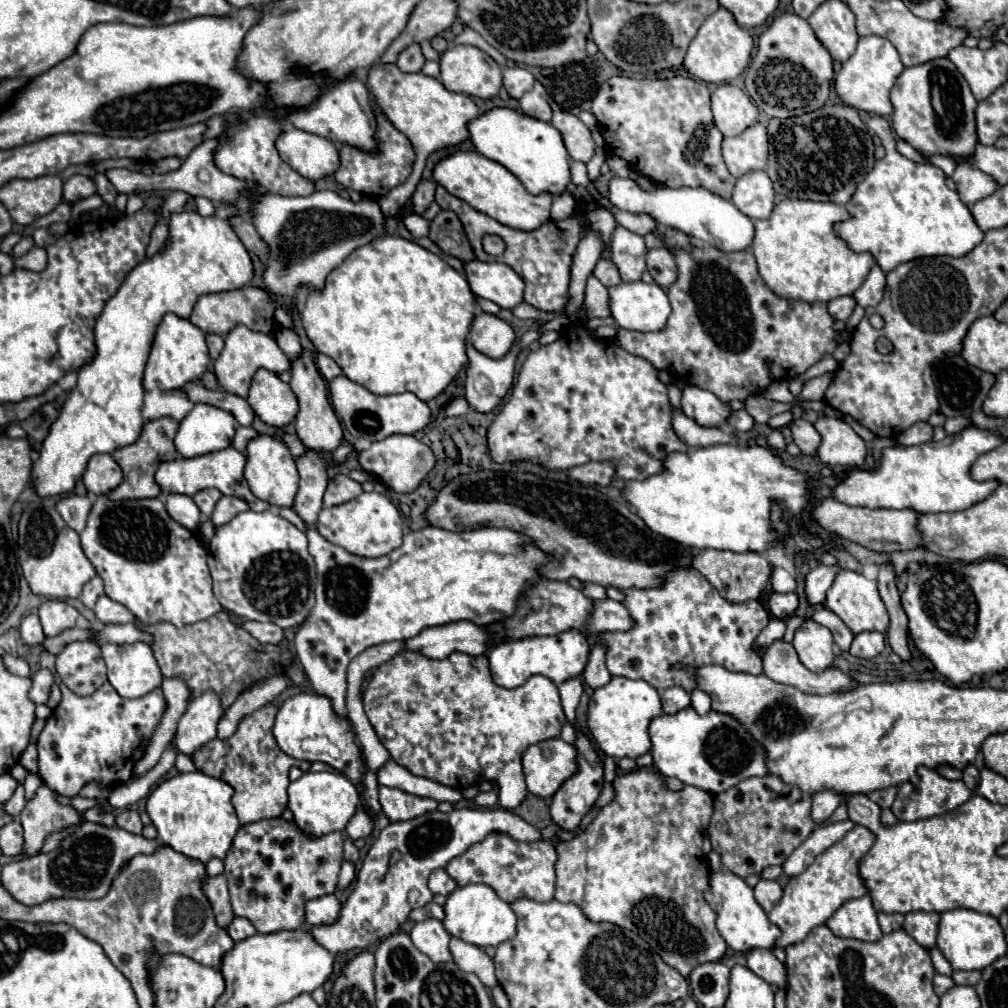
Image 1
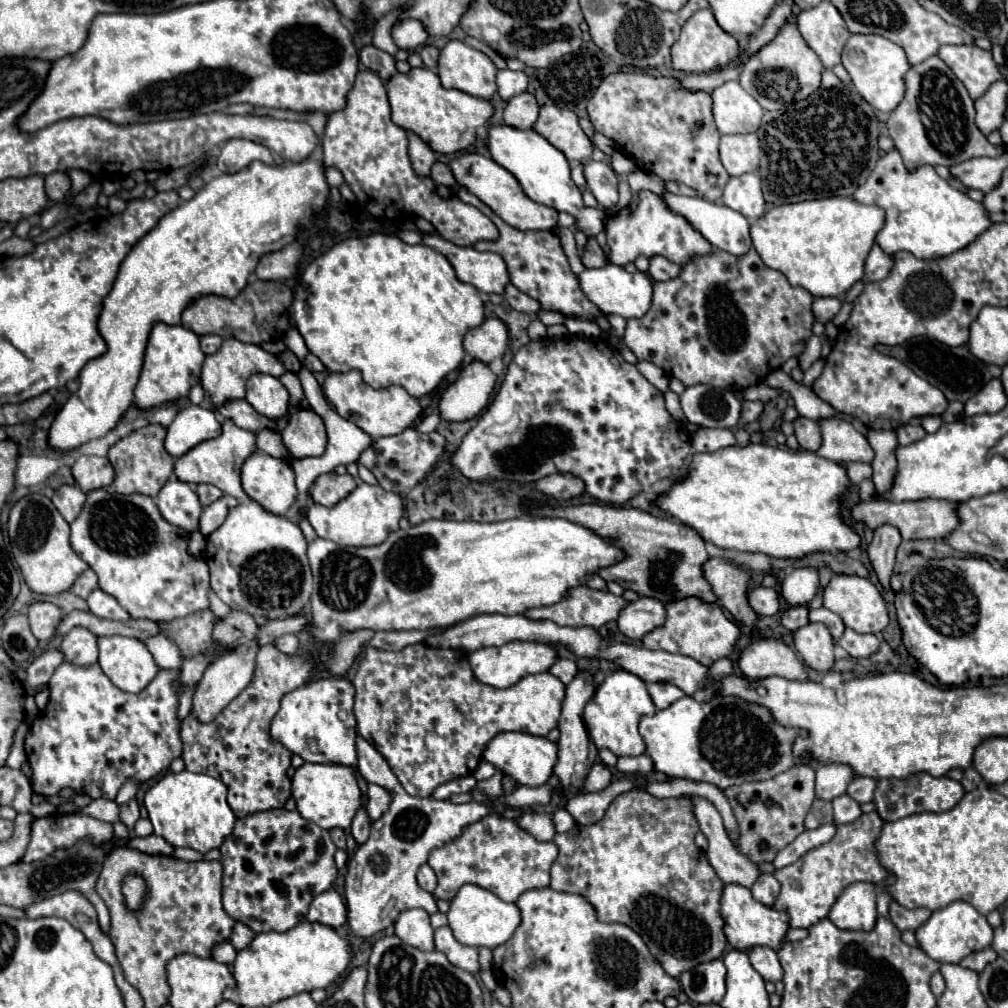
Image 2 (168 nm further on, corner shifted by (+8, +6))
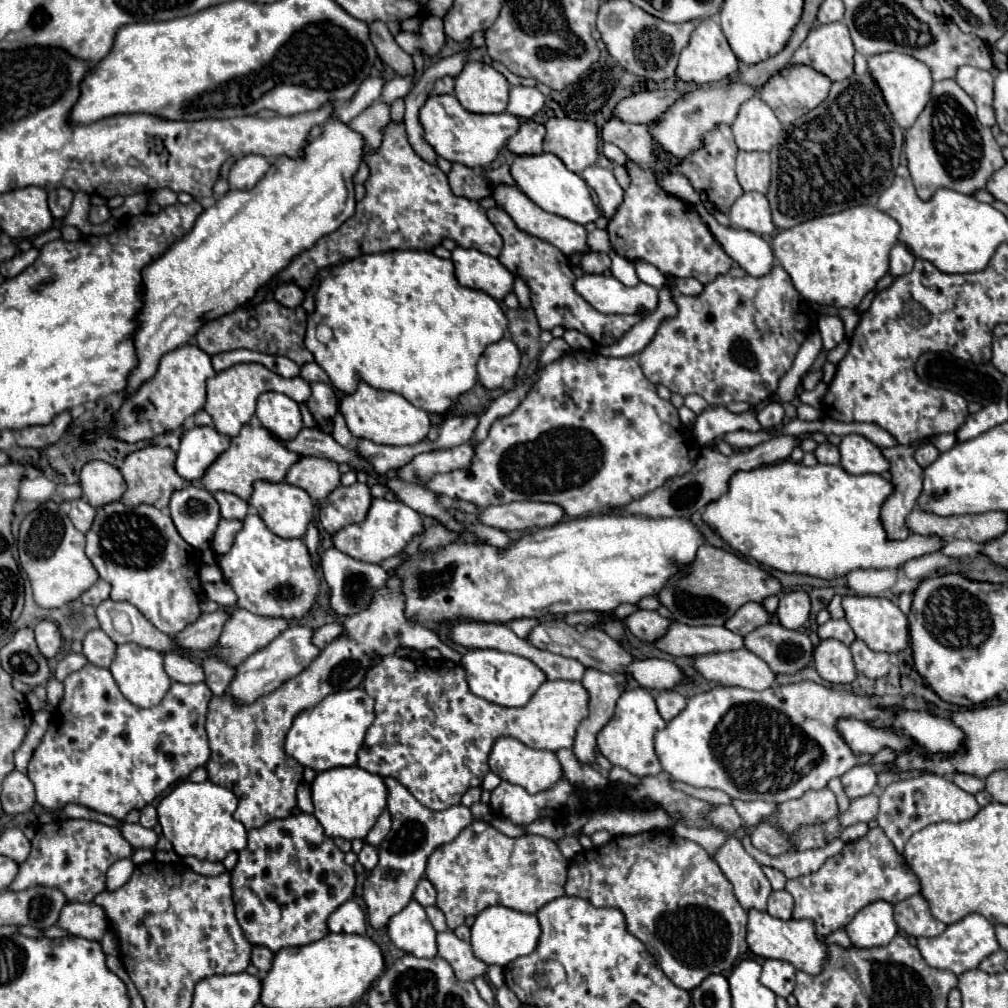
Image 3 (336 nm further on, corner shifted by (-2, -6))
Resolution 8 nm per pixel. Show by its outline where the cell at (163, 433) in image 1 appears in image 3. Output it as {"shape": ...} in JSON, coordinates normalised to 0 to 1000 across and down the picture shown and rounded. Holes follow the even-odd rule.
{"shape":[[[145,442],[141,446],[135,446],[135,448],[127,450],[121,464],[119,464],[119,468],[121,468],[121,472],[127,480],[119,498],[123,498],[125,502],[149,500],[149,502],[155,502],[159,506],[165,506],[171,488],[175,488],[183,482],[183,476],[173,466],[173,456],[175,456],[173,446],[171,444],[161,444],[161,442]]]}

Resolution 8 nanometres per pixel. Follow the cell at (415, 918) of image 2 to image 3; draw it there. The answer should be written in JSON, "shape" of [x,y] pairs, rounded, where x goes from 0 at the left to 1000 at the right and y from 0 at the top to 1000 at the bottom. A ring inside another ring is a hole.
{"shape":[[[407,893],[399,905],[391,907],[383,923],[387,933],[403,946],[413,950],[433,948],[433,923],[413,893]]]}

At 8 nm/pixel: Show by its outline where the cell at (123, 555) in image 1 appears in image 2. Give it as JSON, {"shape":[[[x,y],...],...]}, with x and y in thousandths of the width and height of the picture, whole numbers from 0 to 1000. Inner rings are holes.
{"shape":[[[91,486],[69,524],[71,546],[95,567],[99,583],[113,591],[133,615],[173,615],[208,603],[206,560],[187,548],[187,528],[171,524],[159,512],[153,494]]]}

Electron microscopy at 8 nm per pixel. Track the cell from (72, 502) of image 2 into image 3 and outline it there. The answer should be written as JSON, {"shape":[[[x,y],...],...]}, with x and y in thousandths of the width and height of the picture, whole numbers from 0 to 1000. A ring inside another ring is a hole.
{"shape":[[[77,494],[77,496],[71,496],[69,498],[69,516],[71,520],[79,526],[79,528],[87,528],[91,518],[93,518],[93,510],[95,506],[87,500],[85,494]]]}

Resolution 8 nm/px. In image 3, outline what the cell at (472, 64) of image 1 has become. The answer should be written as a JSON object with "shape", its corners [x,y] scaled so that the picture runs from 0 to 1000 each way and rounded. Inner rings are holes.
{"shape":[[[464,62],[452,77],[450,95],[470,113],[496,113],[504,105],[504,79],[484,63]]]}

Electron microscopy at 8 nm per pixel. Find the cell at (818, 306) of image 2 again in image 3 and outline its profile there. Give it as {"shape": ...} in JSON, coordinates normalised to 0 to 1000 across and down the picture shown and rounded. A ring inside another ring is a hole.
{"shape":[[[813,313],[812,327],[815,331],[817,347],[825,347],[837,337],[837,321],[831,313]]]}

